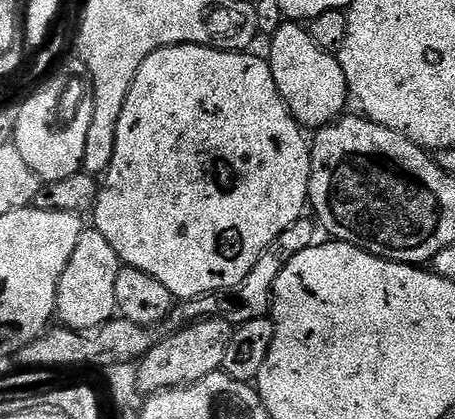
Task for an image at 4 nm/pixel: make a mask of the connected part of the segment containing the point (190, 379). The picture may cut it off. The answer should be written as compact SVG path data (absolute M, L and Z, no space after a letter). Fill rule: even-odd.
M206 317L170 332L170 337L162 336L157 345L136 362L138 390L142 394L152 395L163 389L182 389L218 372L223 363L223 354L227 352L227 343L231 343L233 330L234 326L223 317Z

